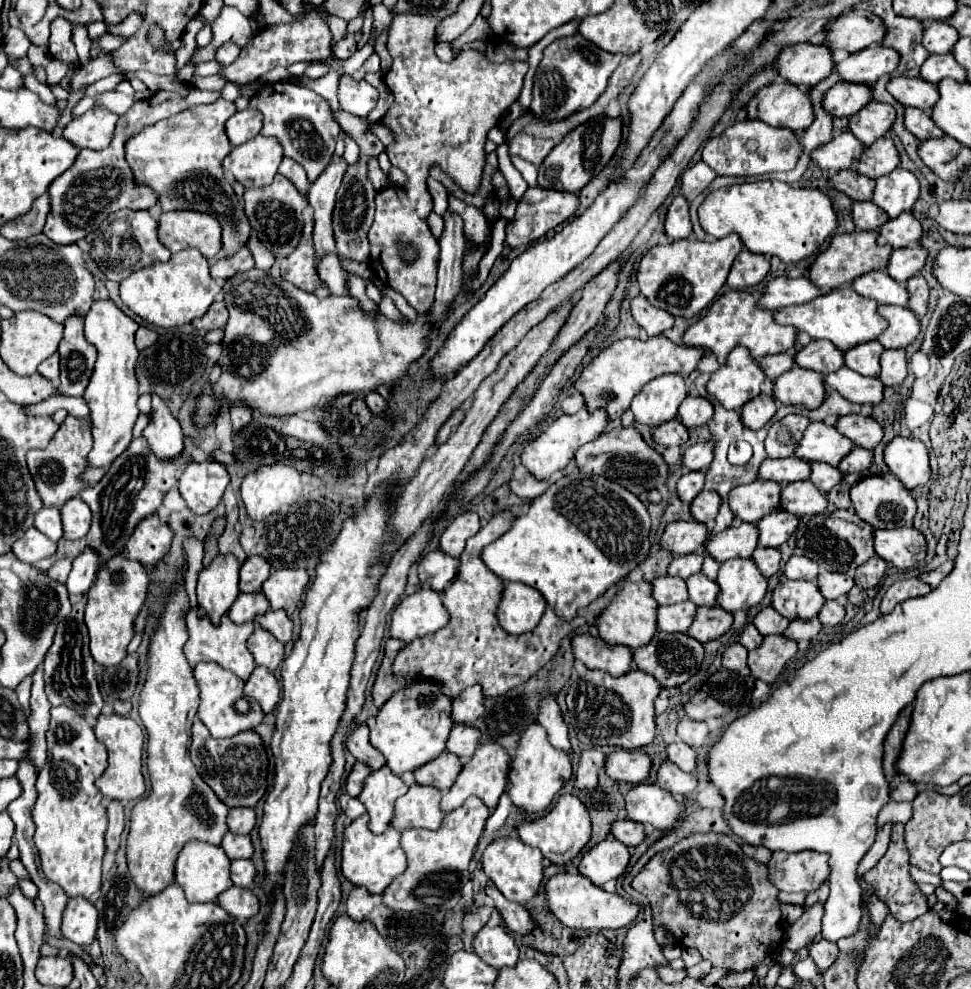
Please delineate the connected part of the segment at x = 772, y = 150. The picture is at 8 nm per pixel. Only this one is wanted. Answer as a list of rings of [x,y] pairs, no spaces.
[[[746,118],[728,126],[722,134],[712,136],[702,150],[702,160],[710,168],[714,168],[718,176],[760,176],[768,172],[788,172],[796,168],[800,154],[802,146],[798,132],[788,128],[772,128],[766,122],[754,122]]]

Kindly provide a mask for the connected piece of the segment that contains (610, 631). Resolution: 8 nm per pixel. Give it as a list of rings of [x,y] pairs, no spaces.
[[[626,582],[626,586],[622,588],[622,592],[618,592],[614,596],[614,600],[602,610],[602,614],[598,616],[598,630],[600,630],[600,638],[612,646],[622,644],[628,646],[632,650],[646,646],[654,636],[656,636],[656,610],[658,604],[652,598],[652,586],[650,582]]]

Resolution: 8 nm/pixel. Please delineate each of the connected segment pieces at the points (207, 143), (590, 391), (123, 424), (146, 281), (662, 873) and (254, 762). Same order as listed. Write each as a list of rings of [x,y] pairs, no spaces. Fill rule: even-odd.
[[[216,100],[208,106],[196,106],[176,116],[146,126],[126,144],[126,160],[140,184],[148,184],[158,194],[162,210],[192,208],[202,210],[222,224],[222,252],[232,258],[250,236],[250,222],[244,214],[244,204],[236,198],[232,186],[224,180],[222,160],[232,146],[224,132],[224,122],[236,112],[234,102]]]
[[[652,336],[650,340],[634,340],[634,338],[624,338],[614,342],[610,348],[602,350],[600,356],[596,356],[580,374],[580,378],[574,382],[576,390],[582,392],[586,398],[586,408],[596,410],[596,408],[606,408],[610,420],[620,420],[624,410],[628,410],[632,398],[640,392],[640,388],[650,382],[656,376],[662,374],[680,374],[688,376],[690,372],[696,370],[698,362],[702,360],[704,350],[702,348],[692,348],[692,346],[678,346],[670,342],[666,336]]]
[[[110,298],[94,300],[86,314],[84,334],[98,350],[96,368],[84,394],[84,400],[90,406],[94,436],[94,448],[88,454],[90,466],[110,466],[132,442],[132,426],[138,418],[138,380],[134,376],[134,362],[138,358],[138,348],[134,346],[136,330],[138,322],[126,316]]]
[[[198,250],[172,254],[168,262],[152,262],[150,266],[132,272],[120,282],[120,298],[128,304],[128,308],[146,322],[160,328],[190,324],[194,318],[204,316],[218,292],[220,286],[210,278],[208,260]]]
[[[692,834],[674,848],[656,854],[632,880],[632,886],[648,898],[654,922],[664,924],[680,946],[696,948],[714,968],[744,972],[754,970],[784,940],[782,902],[778,900],[776,886],[766,880],[766,874],[766,866],[748,858],[728,834]]]
[[[196,718],[192,726],[192,746],[190,758],[198,768],[202,780],[216,792],[216,796],[230,808],[234,806],[256,806],[264,796],[268,784],[268,752],[262,742],[262,736],[254,730],[240,732],[232,738],[216,740],[208,732],[208,728]]]

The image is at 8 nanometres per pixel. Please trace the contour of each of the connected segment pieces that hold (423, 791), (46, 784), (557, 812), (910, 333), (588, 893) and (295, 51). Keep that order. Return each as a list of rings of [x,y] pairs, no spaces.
[[[414,784],[410,790],[396,800],[396,818],[392,826],[396,830],[406,828],[440,828],[444,820],[444,812],[440,810],[442,792],[434,786]]]
[[[56,706],[50,710],[48,740],[48,764],[38,774],[36,790],[38,800],[32,806],[32,820],[36,824],[34,842],[40,850],[40,862],[44,874],[60,884],[68,898],[90,898],[100,890],[104,834],[106,834],[106,808],[102,794],[94,782],[106,770],[106,748],[96,740],[94,730],[86,720],[68,706]]]
[[[566,794],[566,796],[560,796],[558,804],[552,808],[552,812],[546,818],[520,824],[518,834],[524,844],[536,846],[548,862],[564,866],[564,864],[572,862],[580,854],[580,850],[590,842],[590,834],[592,834],[590,814],[588,814],[586,806],[576,796]]]
[[[880,306],[878,312],[890,324],[878,338],[884,348],[906,348],[918,338],[920,320],[906,306]]]
[[[566,872],[566,874],[552,876],[546,882],[546,894],[548,894],[548,906],[554,912],[554,916],[564,926],[580,928],[580,930],[618,930],[632,924],[640,912],[638,904],[628,902],[618,894],[604,892],[582,874]]]
[[[310,10],[304,14],[302,20],[296,22],[284,22],[284,24],[272,24],[260,30],[256,36],[250,38],[250,42],[242,48],[240,56],[232,66],[226,66],[222,76],[230,82],[236,82],[240,86],[250,84],[270,72],[276,66],[292,66],[294,62],[310,62],[310,60],[322,60],[331,56],[330,42],[332,32],[328,22],[320,16],[318,10]]]

